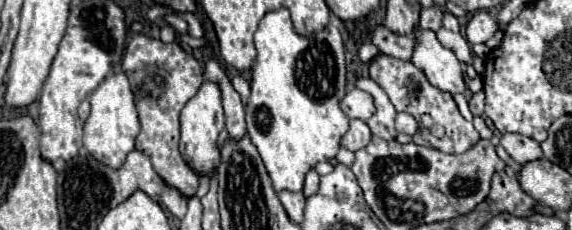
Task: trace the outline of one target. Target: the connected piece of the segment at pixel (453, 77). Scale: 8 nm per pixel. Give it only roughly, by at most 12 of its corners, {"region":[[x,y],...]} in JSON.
{"region":[[415,27],[411,63],[431,85],[463,93],[465,81],[455,53],[435,31]]}

